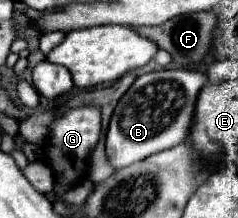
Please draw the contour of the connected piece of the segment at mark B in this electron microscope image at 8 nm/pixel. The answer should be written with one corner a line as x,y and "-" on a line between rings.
163,69
141,75
119,99
113,111
105,141
109,165
117,171
183,143
191,133
197,95
205,83
205,73
185,69

